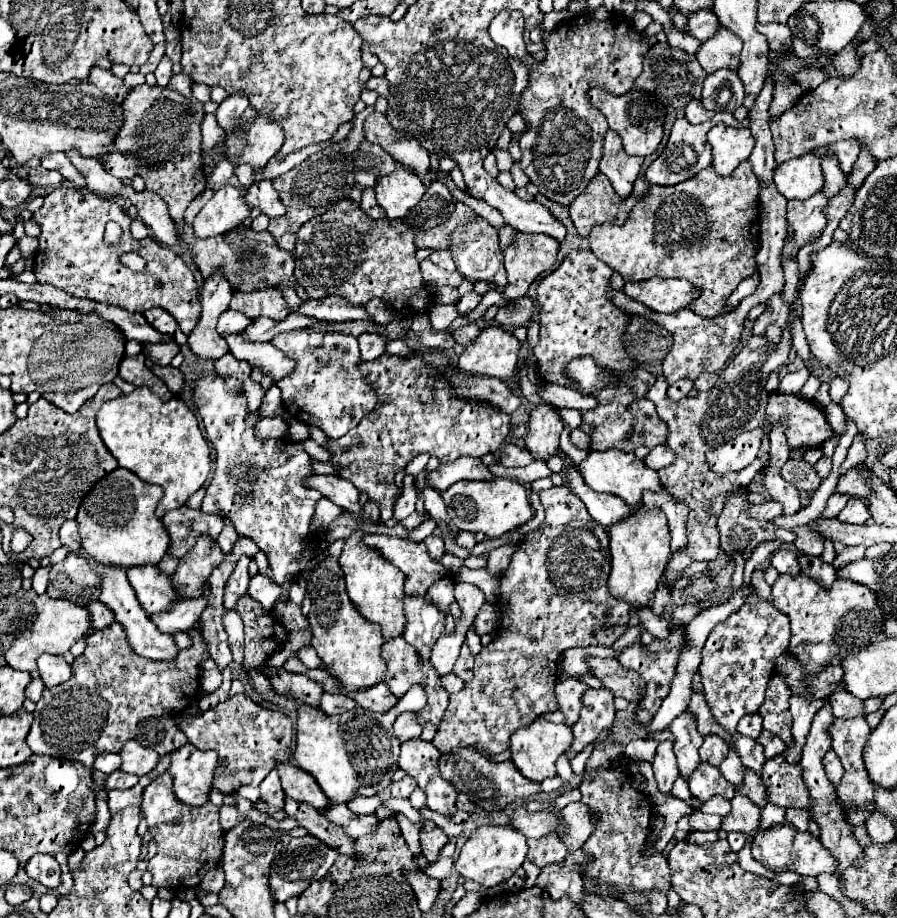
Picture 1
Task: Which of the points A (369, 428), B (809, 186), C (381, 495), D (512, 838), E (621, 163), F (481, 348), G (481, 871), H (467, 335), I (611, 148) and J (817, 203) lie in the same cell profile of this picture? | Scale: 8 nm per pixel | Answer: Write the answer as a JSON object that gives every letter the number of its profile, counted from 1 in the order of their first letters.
{"A":1,"B":2,"C":1,"D":3,"E":4,"F":5,"G":3,"H":6,"I":4,"J":7}

